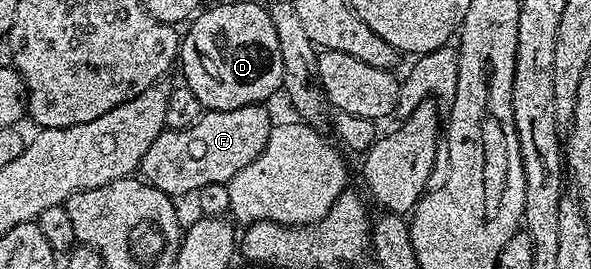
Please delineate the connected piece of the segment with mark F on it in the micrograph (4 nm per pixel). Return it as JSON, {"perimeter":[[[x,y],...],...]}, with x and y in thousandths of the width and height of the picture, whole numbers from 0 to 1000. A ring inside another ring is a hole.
{"perimeter":[[[425,387],[381,416],[352,409],[325,476],[272,483],[237,602],[235,651],[293,736],[316,714],[330,721],[355,677],[384,684],[403,632],[423,617],[443,572],[464,472],[464,442],[450,405],[447,387]]]}

